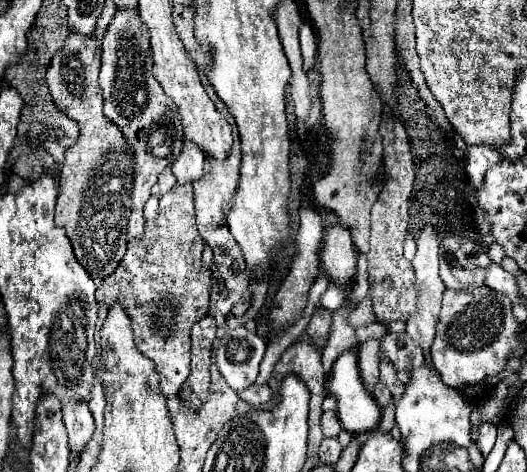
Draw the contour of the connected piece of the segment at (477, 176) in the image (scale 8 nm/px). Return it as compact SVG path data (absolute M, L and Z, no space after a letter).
M477 144L477 146L467 146L465 156L463 156L463 164L465 164L465 172L471 180L471 184L475 188L481 186L485 170L489 166L493 166L495 162L499 162L499 152L495 148L489 148L487 144Z

